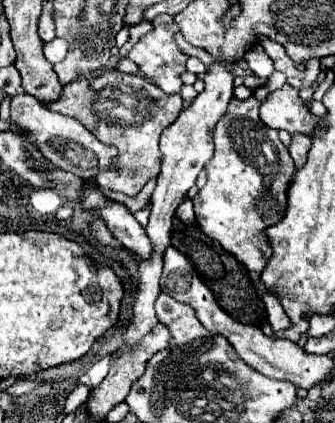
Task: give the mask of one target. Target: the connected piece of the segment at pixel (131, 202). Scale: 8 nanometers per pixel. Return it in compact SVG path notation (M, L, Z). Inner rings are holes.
M156 178L149 180L136 197L120 197L120 195L118 195L118 193L114 193L114 191L106 191L106 189L102 189L102 191L104 191L110 199L116 199L116 201L124 203L132 213L136 213L136 211L138 211L138 209L142 209L142 207L146 205L146 201L150 199L150 195L152 195L152 191L154 191L156 183Z

